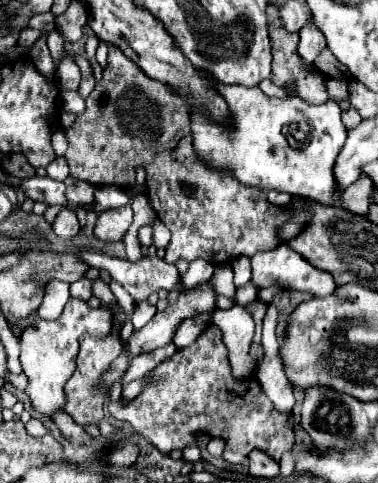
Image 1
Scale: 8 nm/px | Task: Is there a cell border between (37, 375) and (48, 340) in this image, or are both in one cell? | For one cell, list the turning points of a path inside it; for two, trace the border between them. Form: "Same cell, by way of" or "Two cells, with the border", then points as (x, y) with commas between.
Same cell, by way of (46, 363)

